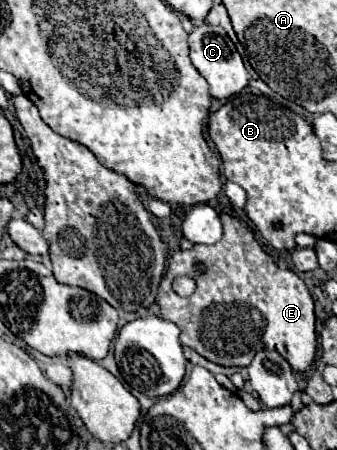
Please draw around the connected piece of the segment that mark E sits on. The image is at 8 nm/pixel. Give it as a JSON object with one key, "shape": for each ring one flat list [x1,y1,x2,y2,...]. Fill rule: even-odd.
{"shape":[[222,212,224,236,216,244,194,244,190,250,178,250,168,260,168,270,160,282,158,290,158,306,160,316,172,320,180,330,180,342,184,346,194,348,198,354,208,358,210,362,222,366,248,366,254,354,260,348,278,350,294,370,304,372,310,368,316,356,316,316,314,316,314,300,306,282,288,268,278,268,270,254,264,252,254,232,240,222,238,218],[204,262,208,266,206,274,198,274,194,264],[176,276,192,276,196,278,196,290,192,296,182,298,172,290,172,280]]}

